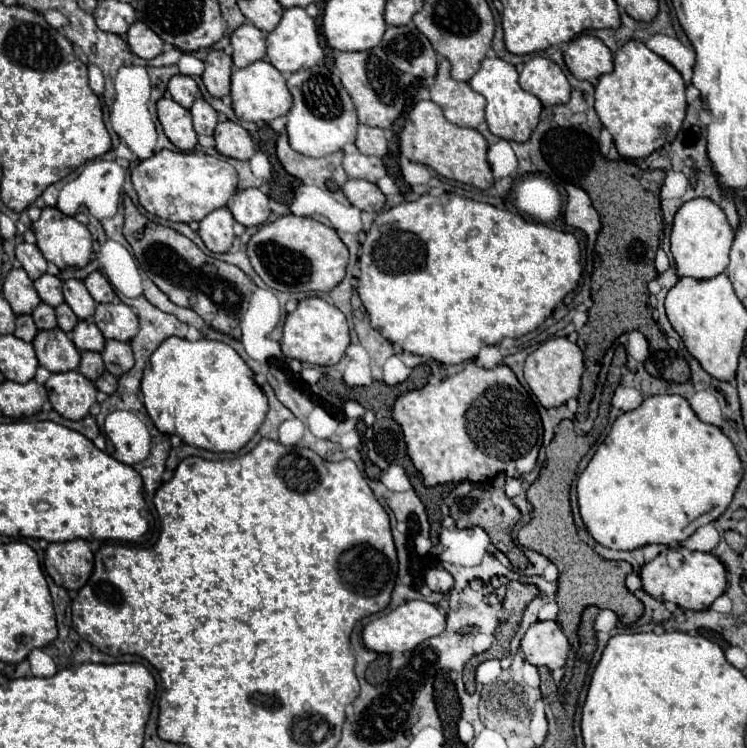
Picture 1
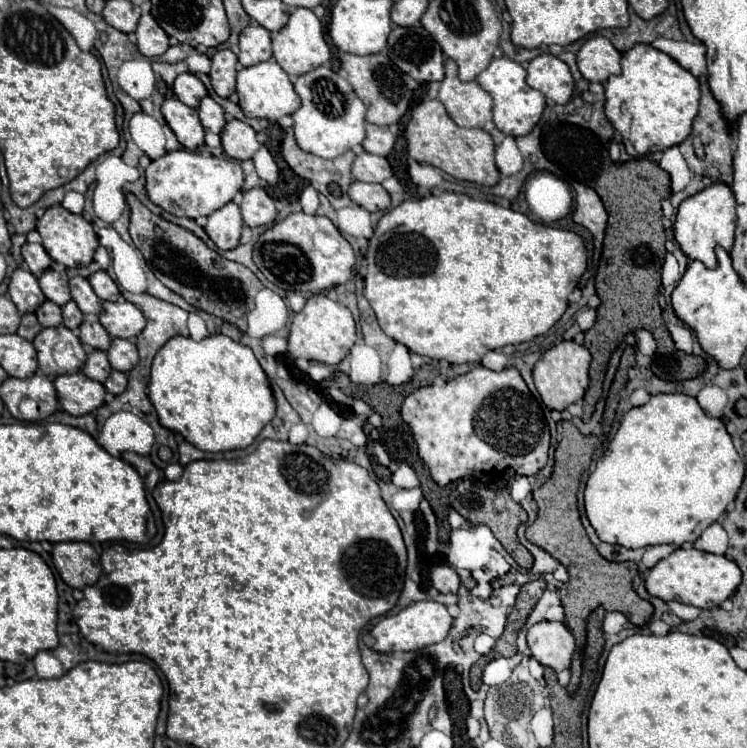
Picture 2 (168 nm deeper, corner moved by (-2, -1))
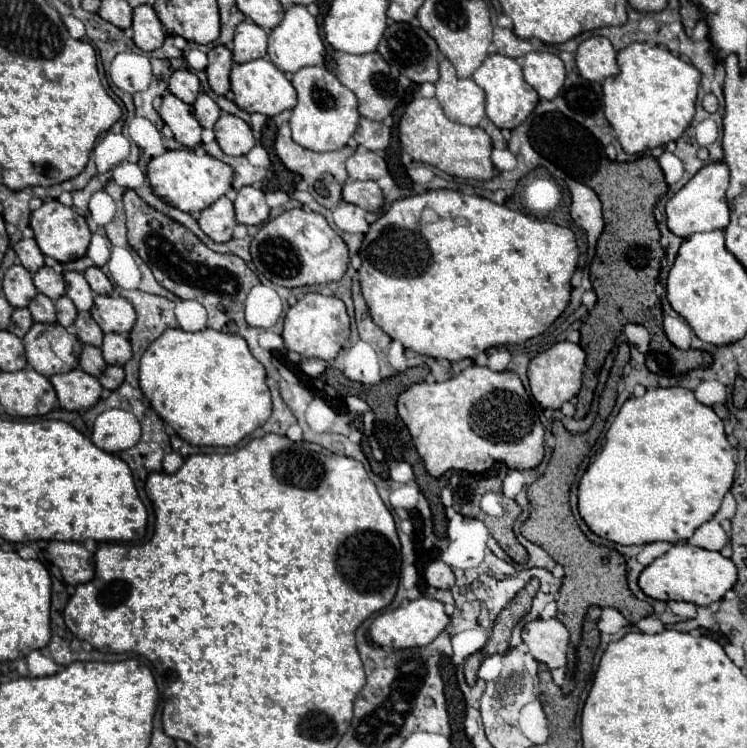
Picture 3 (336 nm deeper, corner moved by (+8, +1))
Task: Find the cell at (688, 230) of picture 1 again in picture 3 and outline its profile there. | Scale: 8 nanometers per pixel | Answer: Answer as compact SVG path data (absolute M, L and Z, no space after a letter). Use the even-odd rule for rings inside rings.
M710 163L702 167L668 203L666 203L666 225L668 229L688 239L700 231L716 231L726 229L730 219L730 209L726 203L726 189L728 189L728 165L724 163Z

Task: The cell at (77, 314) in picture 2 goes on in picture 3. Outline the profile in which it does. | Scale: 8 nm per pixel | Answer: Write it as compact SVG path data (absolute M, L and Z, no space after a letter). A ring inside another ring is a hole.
M60 297L56 303L56 319L62 327L70 327L76 319L76 307L68 297Z

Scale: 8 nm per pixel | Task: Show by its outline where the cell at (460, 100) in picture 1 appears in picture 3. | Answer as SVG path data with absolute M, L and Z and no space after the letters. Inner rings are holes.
M440 57L440 79L436 83L436 99L440 101L446 117L462 125L478 125L484 113L484 91L468 77L458 79L452 63Z

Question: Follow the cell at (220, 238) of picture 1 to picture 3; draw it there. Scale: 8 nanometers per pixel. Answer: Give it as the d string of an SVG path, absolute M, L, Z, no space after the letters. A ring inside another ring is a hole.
M220 197L216 203L206 207L198 219L200 229L216 243L224 243L232 239L232 231L236 227L234 207L228 197Z

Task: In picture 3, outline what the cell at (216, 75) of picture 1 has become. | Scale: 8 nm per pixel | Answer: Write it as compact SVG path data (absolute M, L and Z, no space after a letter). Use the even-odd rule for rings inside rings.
M216 45L208 51L208 67L206 67L206 75L208 75L208 83L210 89L216 95L226 95L230 91L230 75L232 69L232 53L228 47L224 45Z

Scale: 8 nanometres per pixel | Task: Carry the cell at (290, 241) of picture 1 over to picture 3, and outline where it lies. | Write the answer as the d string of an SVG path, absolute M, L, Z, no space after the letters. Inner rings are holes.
M302 207L284 211L276 219L262 225L262 229L252 239L250 253L256 271L282 287L340 281L348 265L348 247L342 237L326 223L320 213Z

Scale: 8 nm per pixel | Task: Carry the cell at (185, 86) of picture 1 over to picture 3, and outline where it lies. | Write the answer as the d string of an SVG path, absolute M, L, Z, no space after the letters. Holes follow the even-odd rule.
M178 69L168 81L168 91L188 105L192 105L196 101L198 89L200 89L198 77L188 69Z

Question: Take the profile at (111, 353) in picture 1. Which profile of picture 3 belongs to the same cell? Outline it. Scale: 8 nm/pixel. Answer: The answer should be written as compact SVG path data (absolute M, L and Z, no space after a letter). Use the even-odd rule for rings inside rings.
M106 333L104 335L102 353L104 353L104 361L108 365L120 365L120 367L132 357L132 349L130 349L128 339L118 335L118 333Z

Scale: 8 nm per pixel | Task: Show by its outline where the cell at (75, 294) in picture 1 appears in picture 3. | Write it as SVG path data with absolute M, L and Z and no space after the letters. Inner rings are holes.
M70 271L70 273L64 273L64 279L66 279L66 295L74 301L76 309L90 311L90 307L94 305L94 291L90 289L84 275Z

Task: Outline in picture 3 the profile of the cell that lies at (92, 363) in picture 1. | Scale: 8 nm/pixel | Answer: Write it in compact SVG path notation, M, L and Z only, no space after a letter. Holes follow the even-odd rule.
M84 345L82 355L80 355L80 369L86 371L88 375L92 375L92 377L98 377L106 369L106 361L104 361L98 347Z

